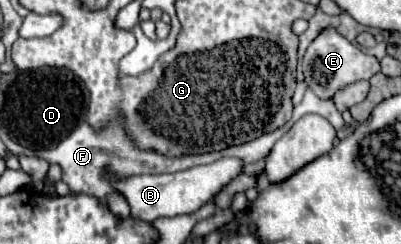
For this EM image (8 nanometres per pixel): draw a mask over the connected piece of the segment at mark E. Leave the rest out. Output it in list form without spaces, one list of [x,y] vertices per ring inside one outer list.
[[[327,26],[317,34],[317,38],[309,44],[305,58],[303,58],[305,80],[319,98],[331,98],[339,88],[351,82],[357,82],[357,80],[369,80],[377,72],[379,72],[379,60],[375,56],[365,54],[359,46],[351,44],[333,26]]]

